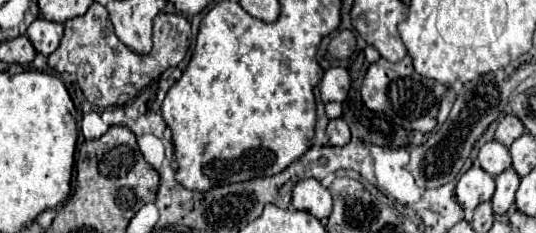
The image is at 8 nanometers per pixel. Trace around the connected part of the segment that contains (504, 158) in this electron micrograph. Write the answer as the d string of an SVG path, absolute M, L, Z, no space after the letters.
M489 141L479 149L479 157L477 157L481 169L485 169L489 175L499 175L505 169L511 167L511 157L509 157L509 149L497 141Z

